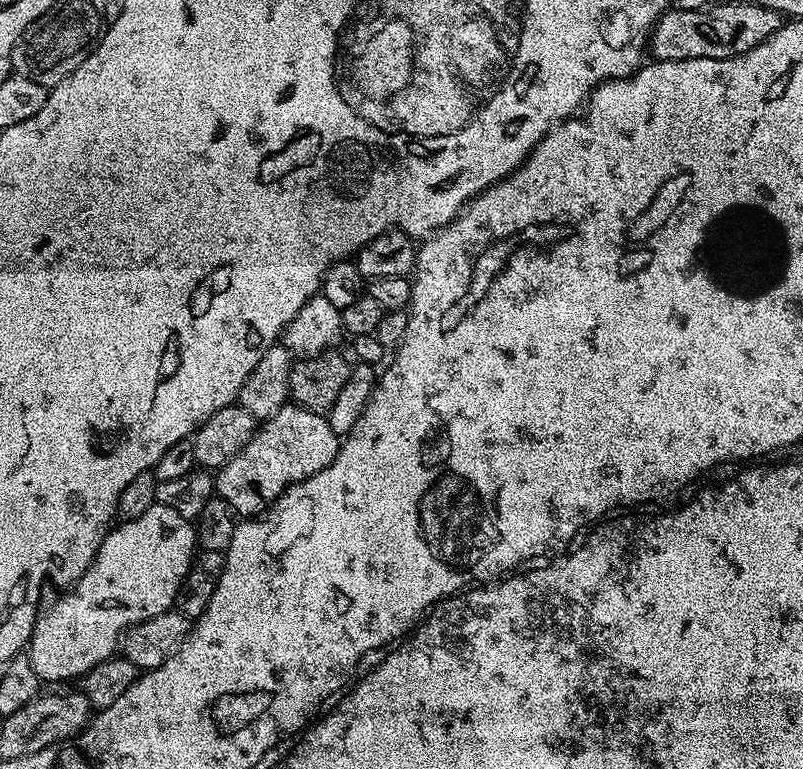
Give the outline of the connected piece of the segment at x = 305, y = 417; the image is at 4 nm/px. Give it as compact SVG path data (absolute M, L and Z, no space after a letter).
M289 402L287 404L283 404L278 411L274 413L274 415L268 420L263 421L257 427L257 430L254 435L246 442L246 446L240 449L239 452L235 454L222 465L214 476L214 492L215 495L221 496L221 498L228 503L230 507L232 507L233 513L237 517L240 518L255 518L265 512L268 511L269 507L275 504L276 499L286 491L290 485L297 484L298 482L302 482L306 478L310 478L314 474L318 474L322 470L326 470L326 466L330 466L330 462L334 462L334 458L338 454L338 450L340 449L342 440L341 437L336 436L334 434L334 430L330 430L330 422L328 421L327 415L321 414L319 412L311 412L310 410L306 410L300 404L295 402Z

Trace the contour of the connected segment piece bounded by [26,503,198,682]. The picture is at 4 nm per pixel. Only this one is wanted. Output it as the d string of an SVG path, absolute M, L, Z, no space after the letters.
M151 504L146 510L146 514L138 514L138 518L133 520L125 520L117 523L106 534L106 538L102 542L102 546L96 551L96 557L91 566L82 574L82 578L77 580L75 584L67 589L65 596L60 596L52 605L45 607L40 615L36 618L36 625L32 631L32 639L26 649L26 655L30 666L34 666L34 674L38 674L38 678L42 682L48 680L72 680L75 678L82 678L94 666L98 666L98 662L103 660L111 660L113 656L117 655L118 649L122 644L122 634L128 629L133 628L138 622L142 622L146 618L154 618L154 614L162 614L169 611L175 605L176 595L182 586L182 582L186 578L186 574L190 570L193 559L198 551L196 543L196 530L193 521L186 519L180 513L179 508L172 508L169 504Z

